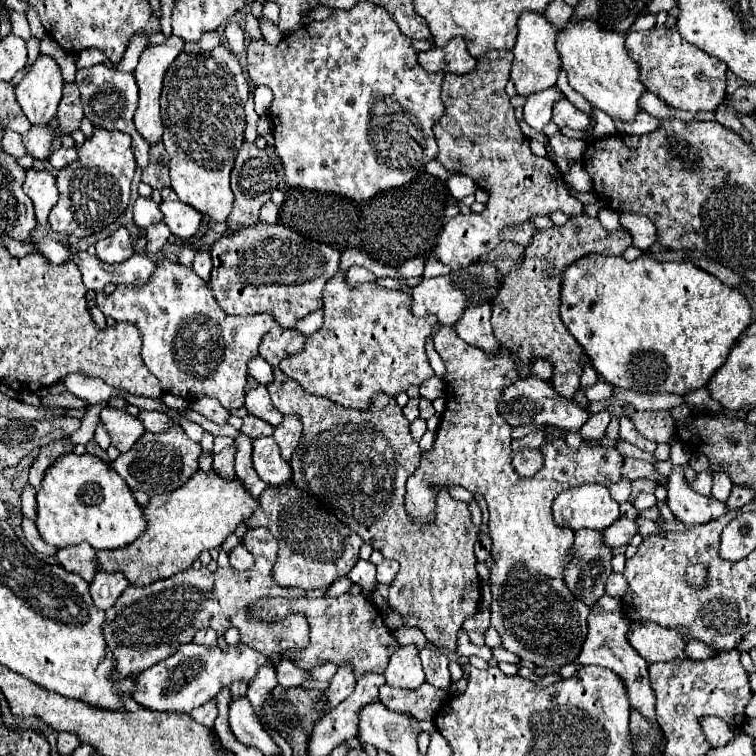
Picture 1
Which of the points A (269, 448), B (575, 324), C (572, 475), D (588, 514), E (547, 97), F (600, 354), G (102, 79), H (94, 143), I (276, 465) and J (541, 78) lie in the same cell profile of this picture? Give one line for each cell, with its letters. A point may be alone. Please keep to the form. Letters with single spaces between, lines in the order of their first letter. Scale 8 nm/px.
A I
B F
C
D
E
G
H
J

